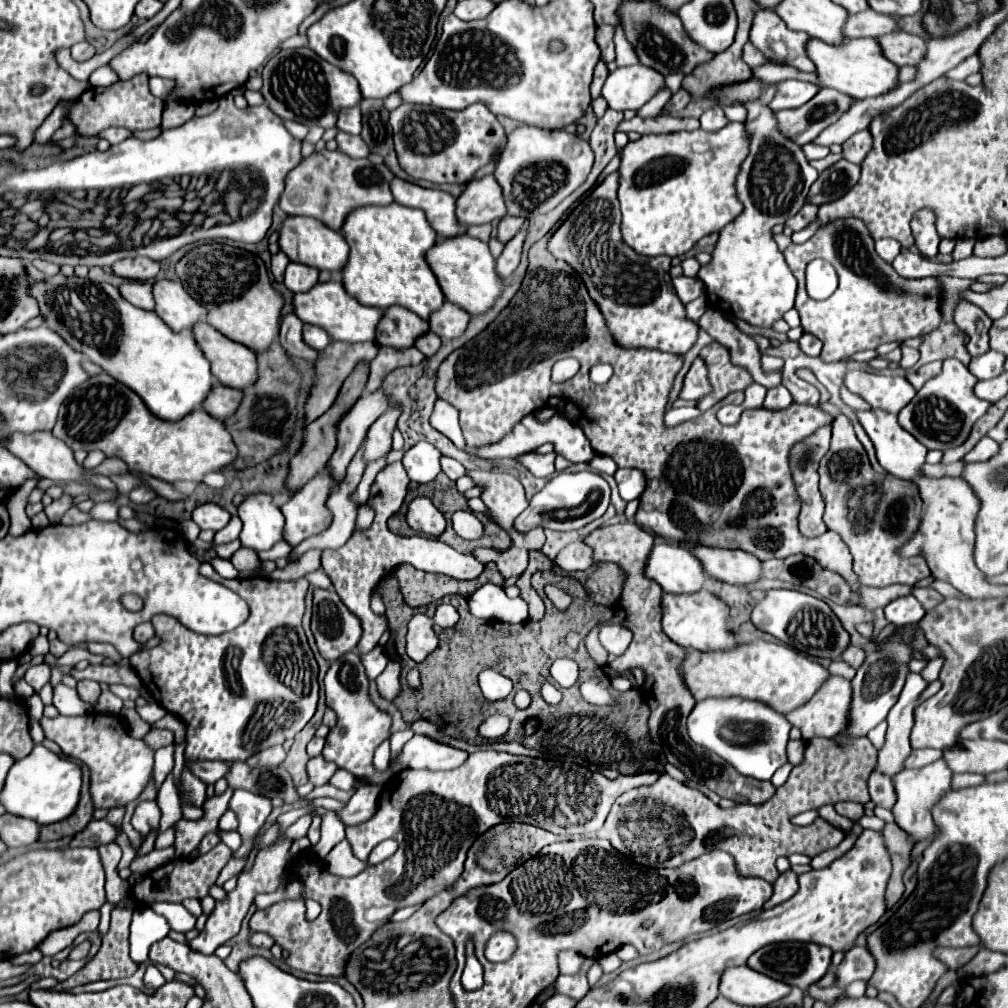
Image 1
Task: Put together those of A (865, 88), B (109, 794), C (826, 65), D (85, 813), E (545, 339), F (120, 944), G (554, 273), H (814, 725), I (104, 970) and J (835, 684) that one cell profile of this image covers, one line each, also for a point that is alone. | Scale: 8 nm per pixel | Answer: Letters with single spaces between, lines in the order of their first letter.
A C
B
D
E G
F I
H J

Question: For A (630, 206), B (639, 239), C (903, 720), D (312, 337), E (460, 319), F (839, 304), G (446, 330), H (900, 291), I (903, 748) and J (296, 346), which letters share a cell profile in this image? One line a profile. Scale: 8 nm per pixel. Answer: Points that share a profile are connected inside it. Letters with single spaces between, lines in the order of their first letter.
A B
C I
D
E G
F H
J

